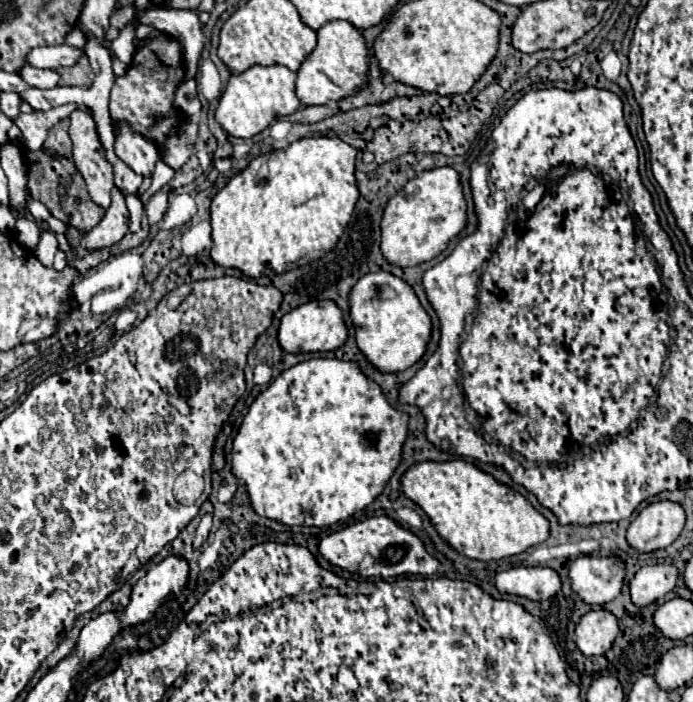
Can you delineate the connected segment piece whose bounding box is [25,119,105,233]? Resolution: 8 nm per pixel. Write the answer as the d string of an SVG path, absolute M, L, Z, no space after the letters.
M63 119L49 131L49 135L39 151L25 153L27 167L29 167L27 189L29 189L31 199L41 201L51 211L53 217L87 233L103 219L105 209L91 201L81 173L75 171L75 163L71 159L71 139L69 139L67 131L69 131L69 119Z

